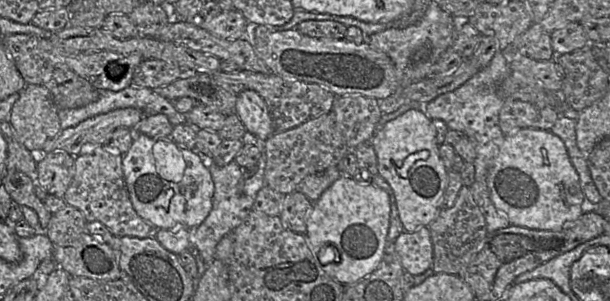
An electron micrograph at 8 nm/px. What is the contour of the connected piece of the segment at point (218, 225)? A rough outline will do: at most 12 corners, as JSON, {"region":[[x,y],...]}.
{"region":[[199,153],[214,183],[212,209],[189,241],[206,266],[219,241],[253,210],[265,156],[244,178],[235,161]]}

